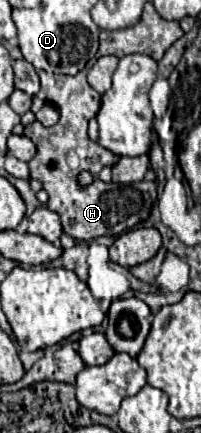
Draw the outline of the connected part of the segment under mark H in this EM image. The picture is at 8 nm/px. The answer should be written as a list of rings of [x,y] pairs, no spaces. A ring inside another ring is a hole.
[[[86,70],[76,76],[54,76],[48,72],[40,72],[40,82],[40,94],[44,94],[44,98],[52,102],[60,112],[60,120],[52,128],[44,128],[40,122],[34,122],[24,128],[24,134],[36,144],[38,150],[36,156],[28,162],[28,166],[30,176],[40,180],[50,196],[46,206],[60,214],[64,232],[74,240],[120,236],[122,232],[136,228],[150,216],[150,210],[156,202],[156,182],[142,180],[134,184],[104,184],[98,178],[98,172],[104,166],[116,164],[118,156],[92,142],[86,134],[88,120],[98,114],[98,108],[102,104],[102,96],[86,82]],[[80,172],[90,172],[94,178],[92,184],[80,186]]]

